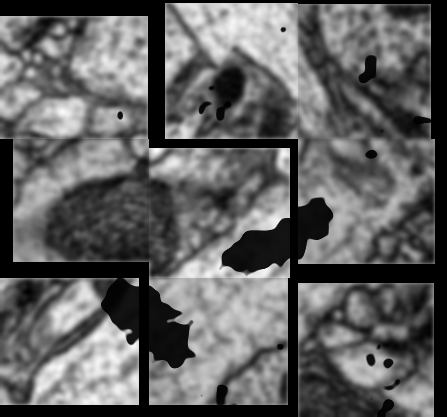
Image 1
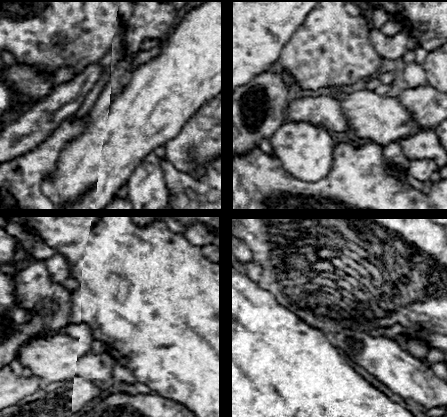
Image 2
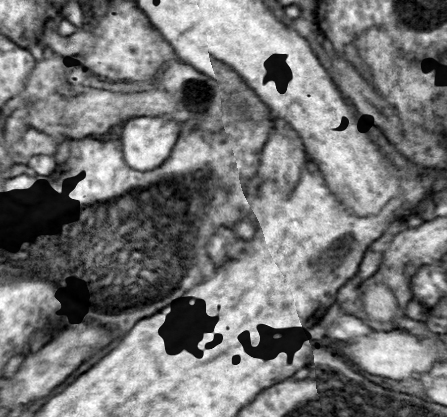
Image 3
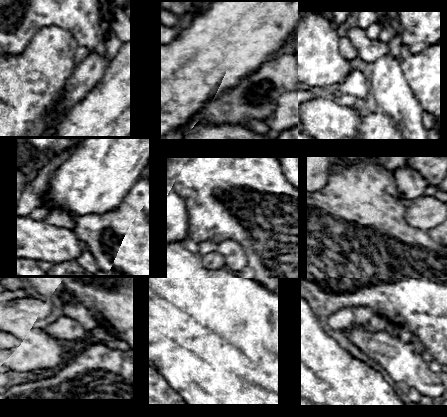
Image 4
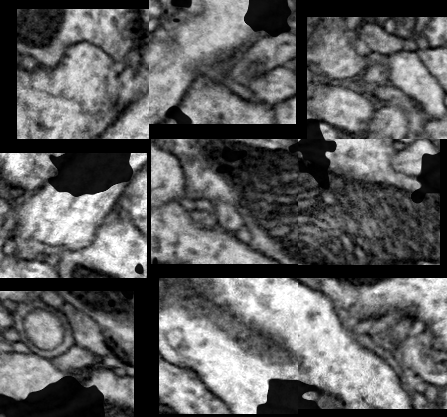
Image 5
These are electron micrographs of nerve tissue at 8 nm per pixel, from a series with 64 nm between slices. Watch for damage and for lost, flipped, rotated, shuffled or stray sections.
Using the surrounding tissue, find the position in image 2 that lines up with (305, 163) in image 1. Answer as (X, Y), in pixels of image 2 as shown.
(127, 222)

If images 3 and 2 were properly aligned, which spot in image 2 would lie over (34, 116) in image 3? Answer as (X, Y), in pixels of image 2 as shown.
(427, 117)

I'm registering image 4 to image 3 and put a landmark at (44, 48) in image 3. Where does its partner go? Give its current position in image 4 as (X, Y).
(393, 54)

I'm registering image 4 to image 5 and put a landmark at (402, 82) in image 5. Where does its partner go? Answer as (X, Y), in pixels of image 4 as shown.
(381, 95)

